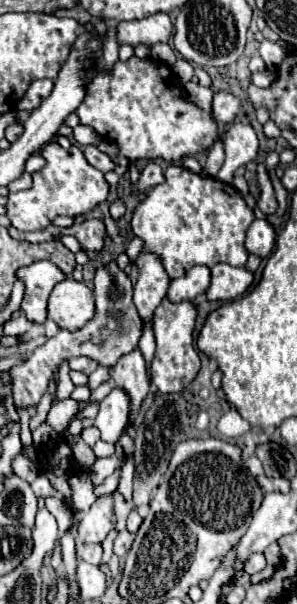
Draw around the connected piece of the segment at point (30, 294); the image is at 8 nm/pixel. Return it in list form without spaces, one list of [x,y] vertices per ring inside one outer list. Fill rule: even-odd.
[[[40,260],[16,270],[16,278],[24,282],[24,300],[22,300],[24,316],[34,324],[44,324],[48,296],[52,288],[66,276],[52,262]]]

